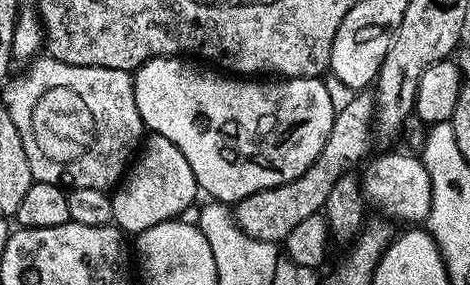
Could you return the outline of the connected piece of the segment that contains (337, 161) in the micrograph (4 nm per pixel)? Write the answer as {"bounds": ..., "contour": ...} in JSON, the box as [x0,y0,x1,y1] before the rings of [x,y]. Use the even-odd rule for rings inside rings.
{"bounds":[234,89,375,245],"contour":[[[368,89],[355,92],[350,101],[350,105],[346,105],[346,109],[342,109],[336,113],[330,137],[326,141],[322,153],[318,153],[318,157],[310,165],[310,169],[306,169],[306,173],[302,173],[302,177],[294,177],[294,181],[286,181],[286,185],[278,185],[270,189],[255,191],[254,193],[250,193],[250,197],[241,199],[234,207],[236,224],[238,224],[247,235],[254,237],[258,241],[266,241],[267,243],[277,245],[283,244],[285,237],[290,234],[305,217],[318,215],[323,212],[324,206],[326,205],[326,196],[329,195],[330,188],[334,186],[334,181],[338,181],[338,177],[342,177],[348,171],[353,170],[353,168],[357,166],[355,163],[361,162],[360,164],[363,164],[365,160],[369,158],[368,150],[371,149],[372,143],[374,144],[375,118],[375,94]]]}

